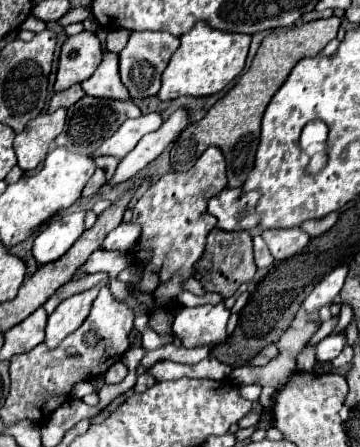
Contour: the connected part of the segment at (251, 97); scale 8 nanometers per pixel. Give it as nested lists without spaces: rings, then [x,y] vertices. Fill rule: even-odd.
[[[329,17],[329,19],[319,19],[305,23],[301,27],[293,27],[287,31],[273,31],[269,33],[253,63],[251,69],[237,81],[237,85],[223,97],[219,99],[207,115],[199,123],[191,123],[185,127],[181,137],[173,143],[171,147],[171,165],[173,171],[187,171],[195,165],[195,161],[201,157],[201,153],[209,147],[215,145],[223,151],[227,157],[227,177],[229,177],[229,187],[231,181],[245,181],[247,173],[253,169],[255,153],[259,147],[259,133],[261,133],[261,119],[265,113],[265,107],[269,105],[271,97],[277,93],[277,89],[285,83],[287,75],[295,67],[297,61],[305,57],[315,57],[323,51],[323,47],[337,37],[337,29],[341,25],[339,17]]]

